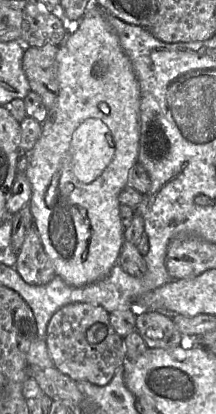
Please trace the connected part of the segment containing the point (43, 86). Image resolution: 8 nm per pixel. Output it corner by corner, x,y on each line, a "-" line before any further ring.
55,45
26,47
22,60
22,67
31,90
42,98
48,110
54,106
59,92
56,61
58,47

